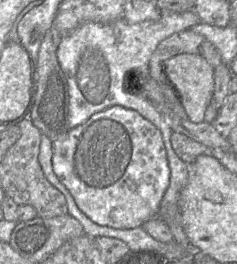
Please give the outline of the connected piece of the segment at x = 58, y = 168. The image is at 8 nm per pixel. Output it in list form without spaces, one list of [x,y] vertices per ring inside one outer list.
[[[114,105],[103,111],[93,114],[86,122],[71,128],[64,138],[52,143],[52,167],[59,181],[67,188],[78,208],[93,222],[117,229],[129,229],[143,226],[148,220],[158,216],[160,202],[168,188],[170,169],[167,154],[160,130],[137,111]]]

